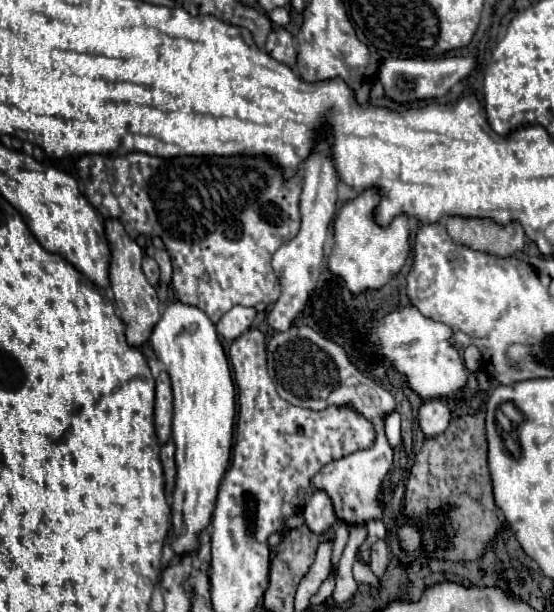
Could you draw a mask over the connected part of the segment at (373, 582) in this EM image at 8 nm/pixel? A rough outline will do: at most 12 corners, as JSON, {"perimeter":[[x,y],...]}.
{"perimeter":[[358,557],[353,564],[355,579],[380,591],[379,579]]}

